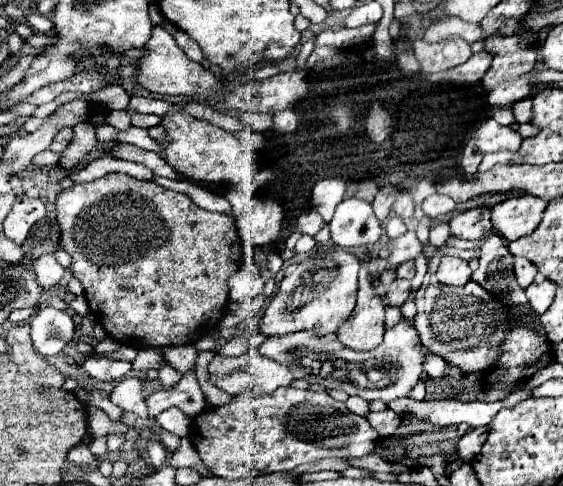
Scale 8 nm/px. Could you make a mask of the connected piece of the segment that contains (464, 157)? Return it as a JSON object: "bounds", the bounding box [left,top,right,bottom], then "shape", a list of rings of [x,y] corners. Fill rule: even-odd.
{"bounds":[461,119,521,175],"shape":[[[485,119],[471,135],[471,139],[467,141],[467,145],[463,147],[461,153],[461,167],[467,175],[477,173],[477,167],[483,159],[485,153],[489,151],[517,151],[521,147],[521,135],[511,129],[511,127],[503,127],[499,125],[495,119]]]}

